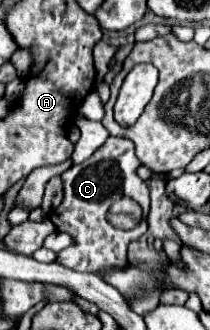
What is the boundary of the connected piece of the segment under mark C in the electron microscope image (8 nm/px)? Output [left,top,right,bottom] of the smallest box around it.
[49,136,149,272]

